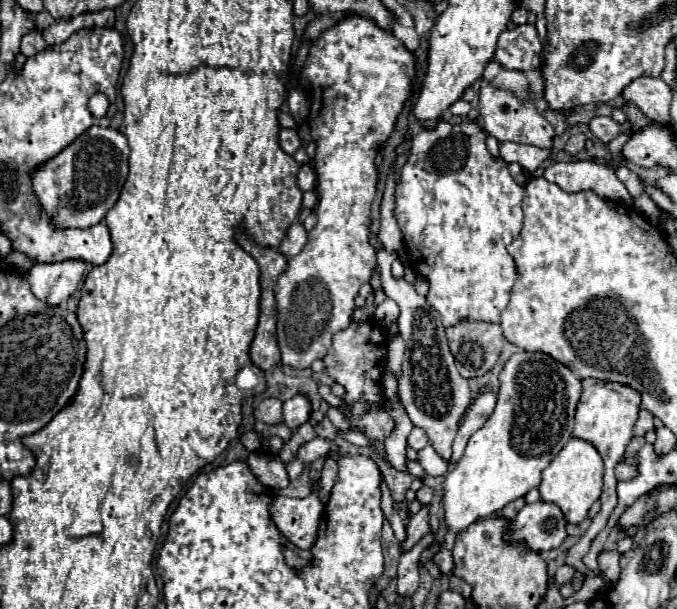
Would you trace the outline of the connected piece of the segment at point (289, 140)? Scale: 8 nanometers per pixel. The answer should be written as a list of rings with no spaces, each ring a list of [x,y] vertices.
[[[282,128],[280,130],[280,146],[282,146],[282,150],[286,154],[294,154],[300,148],[298,132],[296,130],[290,130],[290,128]]]

